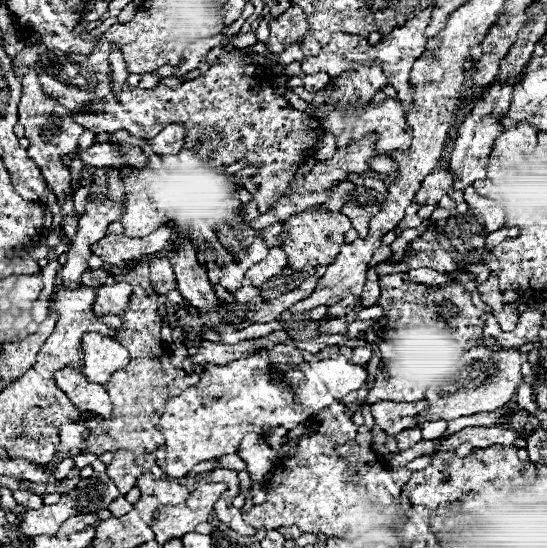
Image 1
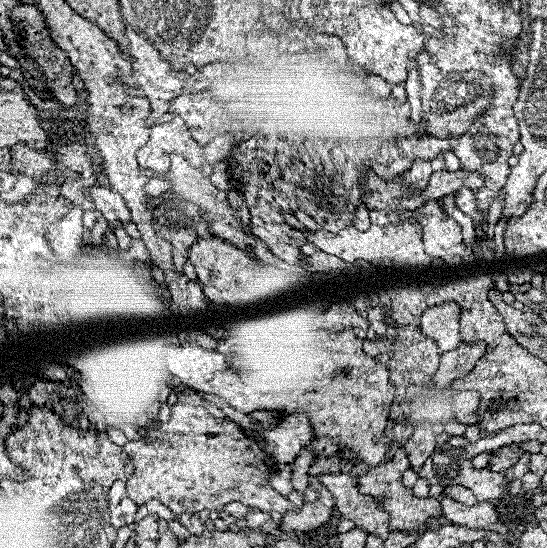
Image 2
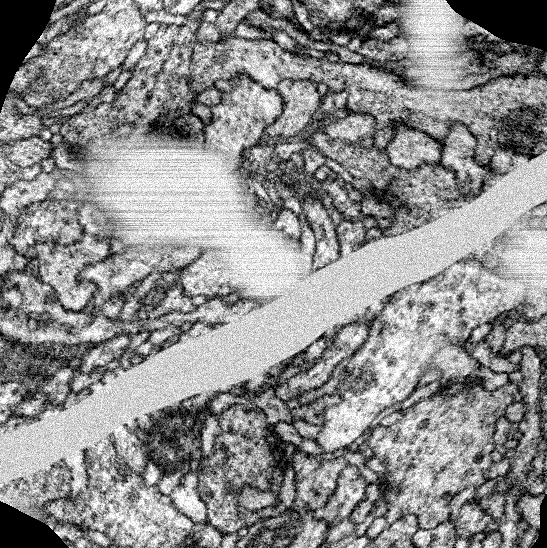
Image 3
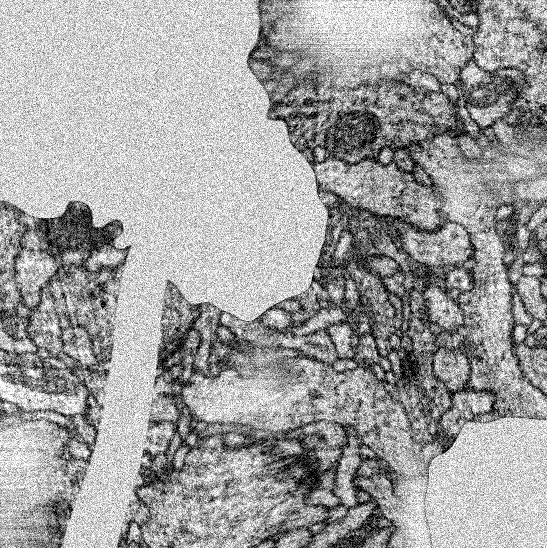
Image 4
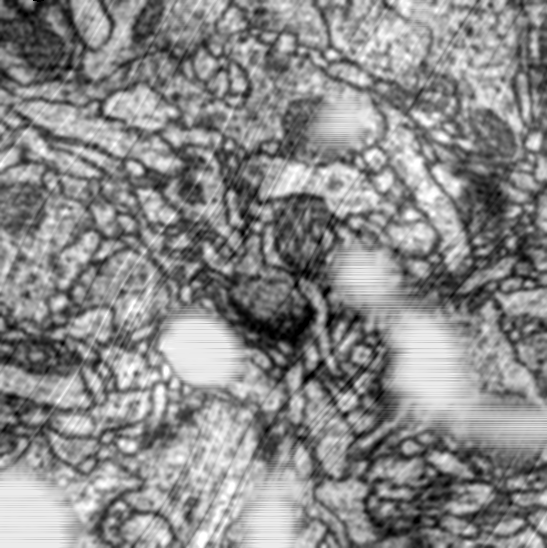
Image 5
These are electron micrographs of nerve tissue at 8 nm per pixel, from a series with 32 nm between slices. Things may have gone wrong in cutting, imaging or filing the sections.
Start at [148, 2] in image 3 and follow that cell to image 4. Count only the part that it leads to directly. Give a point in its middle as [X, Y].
[489, 95]

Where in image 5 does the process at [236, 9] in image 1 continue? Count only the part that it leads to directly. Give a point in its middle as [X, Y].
[384, 42]

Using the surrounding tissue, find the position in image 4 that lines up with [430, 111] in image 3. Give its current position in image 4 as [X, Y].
[490, 363]

